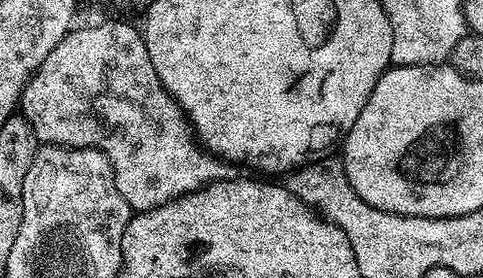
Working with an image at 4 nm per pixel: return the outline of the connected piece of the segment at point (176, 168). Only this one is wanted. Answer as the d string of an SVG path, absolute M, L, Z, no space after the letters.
M100 23L97 27L79 27L58 41L50 57L42 61L36 74L25 85L18 104L23 118L28 120L41 144L93 147L103 151L114 169L118 193L122 193L136 213L166 205L210 183L233 178L233 168L202 146L188 115L162 85L158 73L154 73L154 61L146 49L139 26Z

